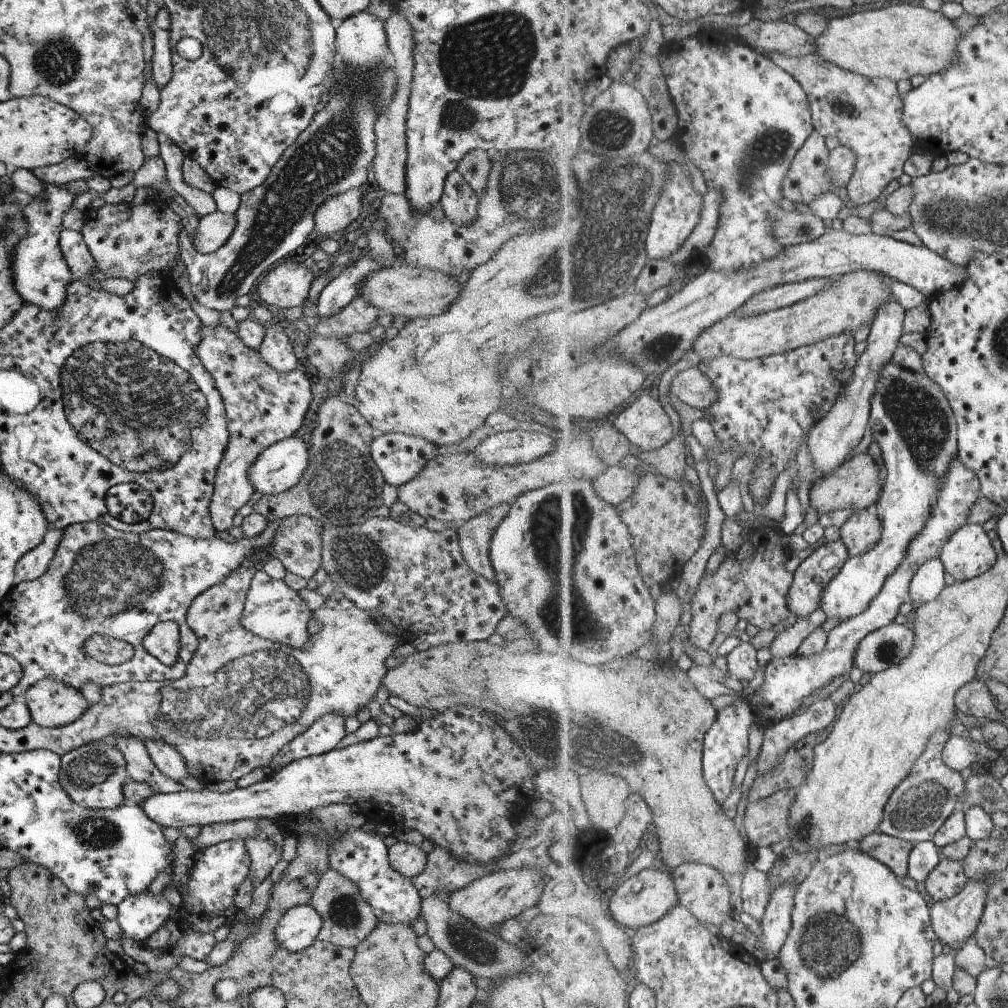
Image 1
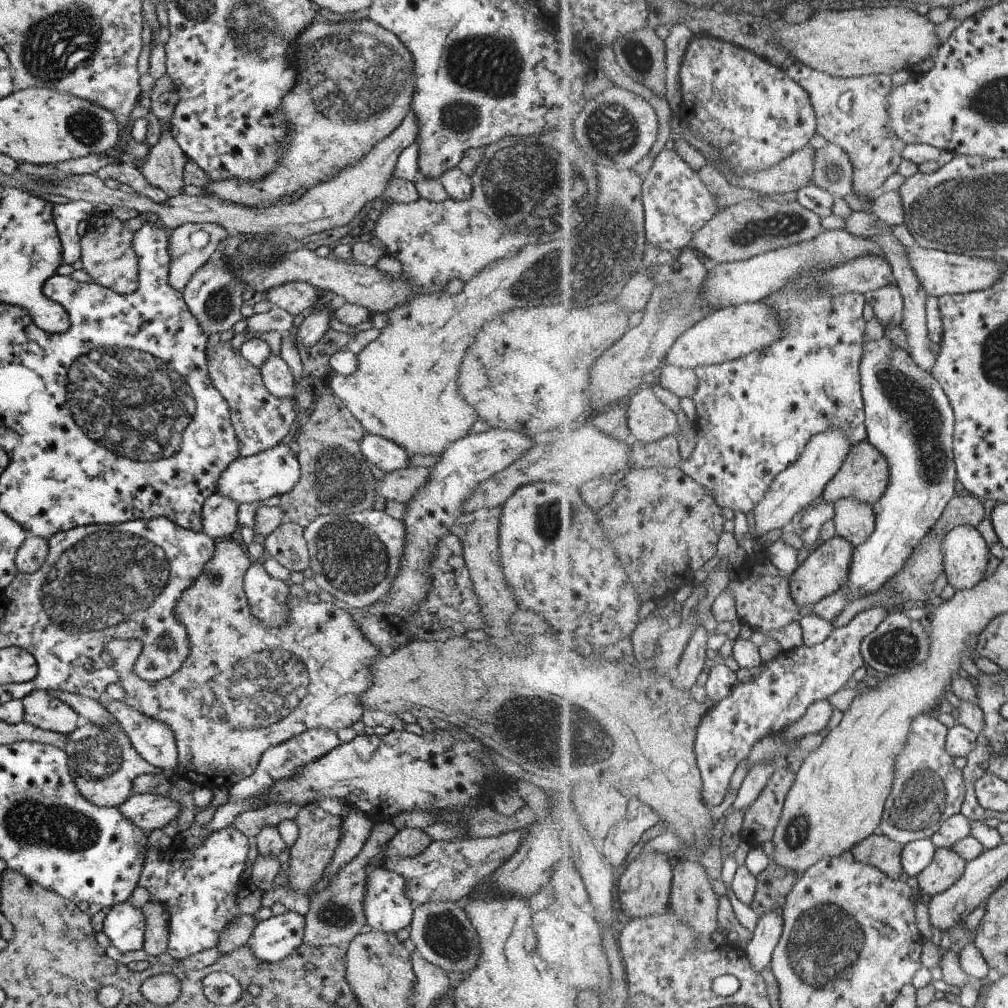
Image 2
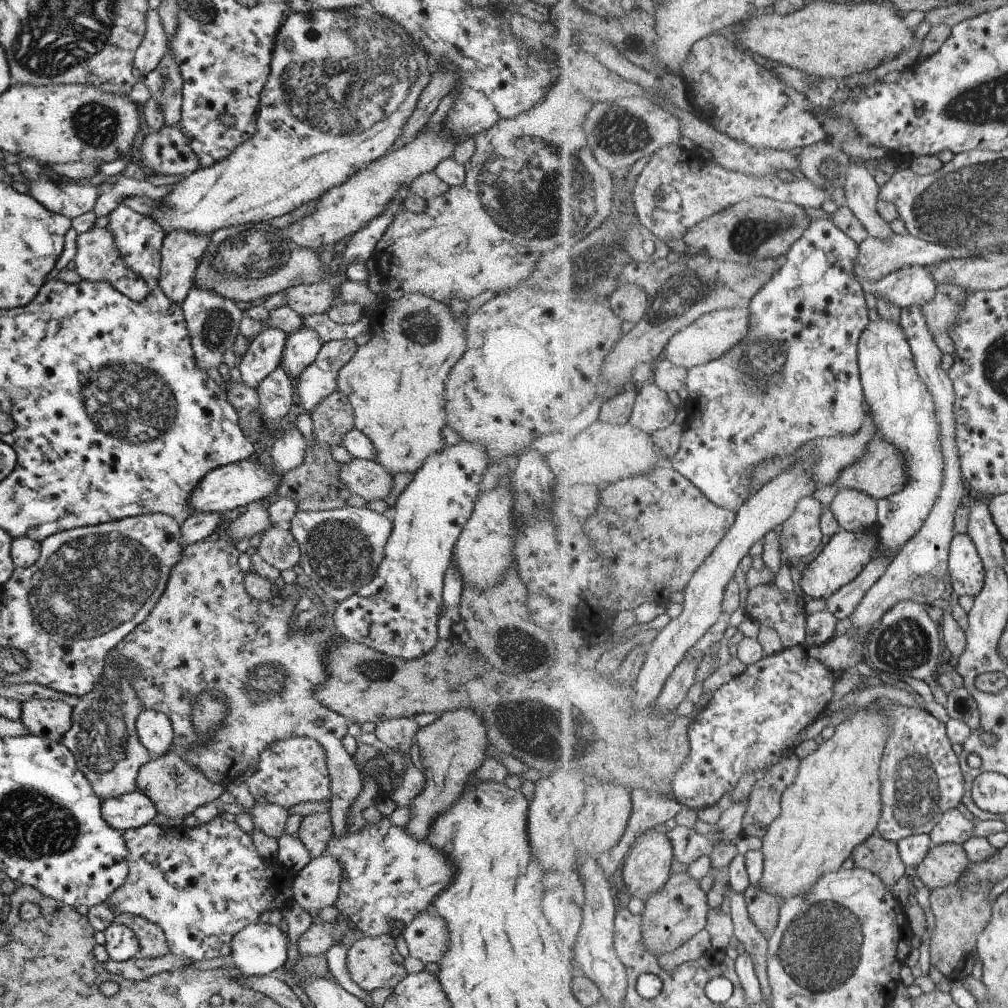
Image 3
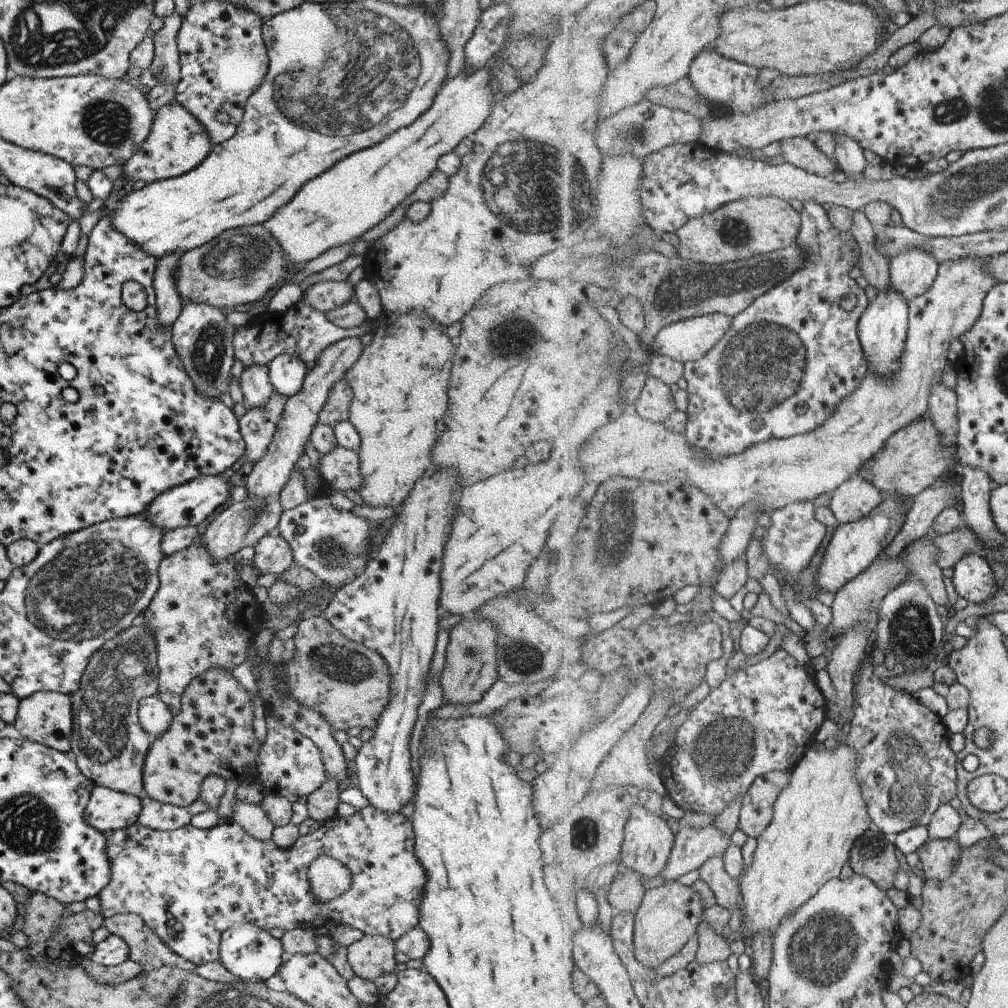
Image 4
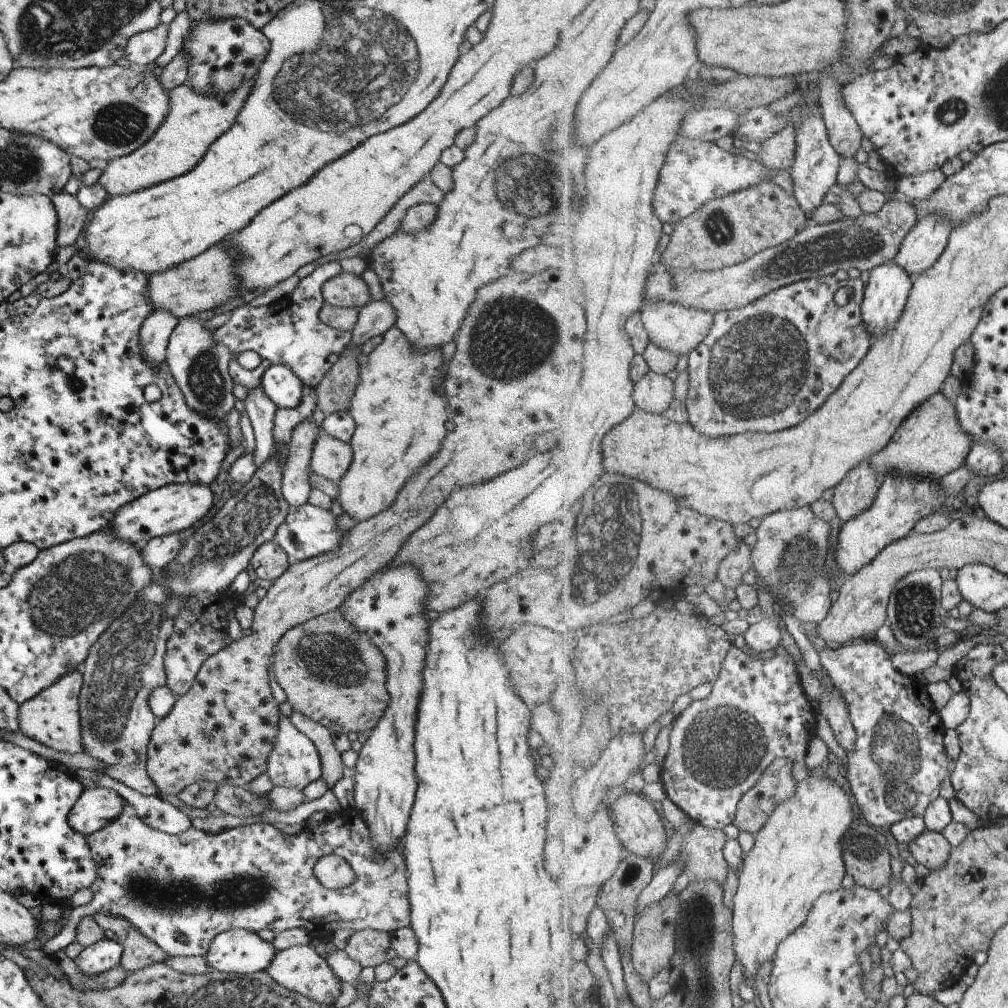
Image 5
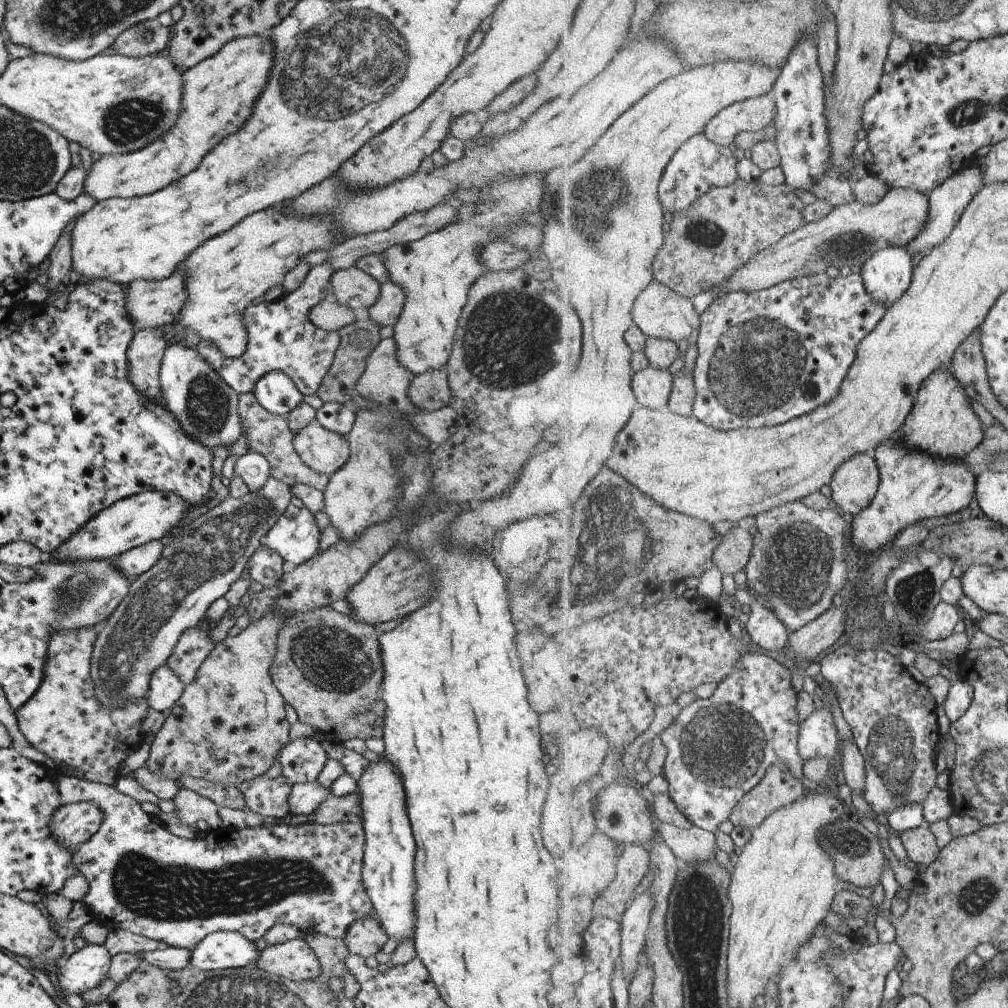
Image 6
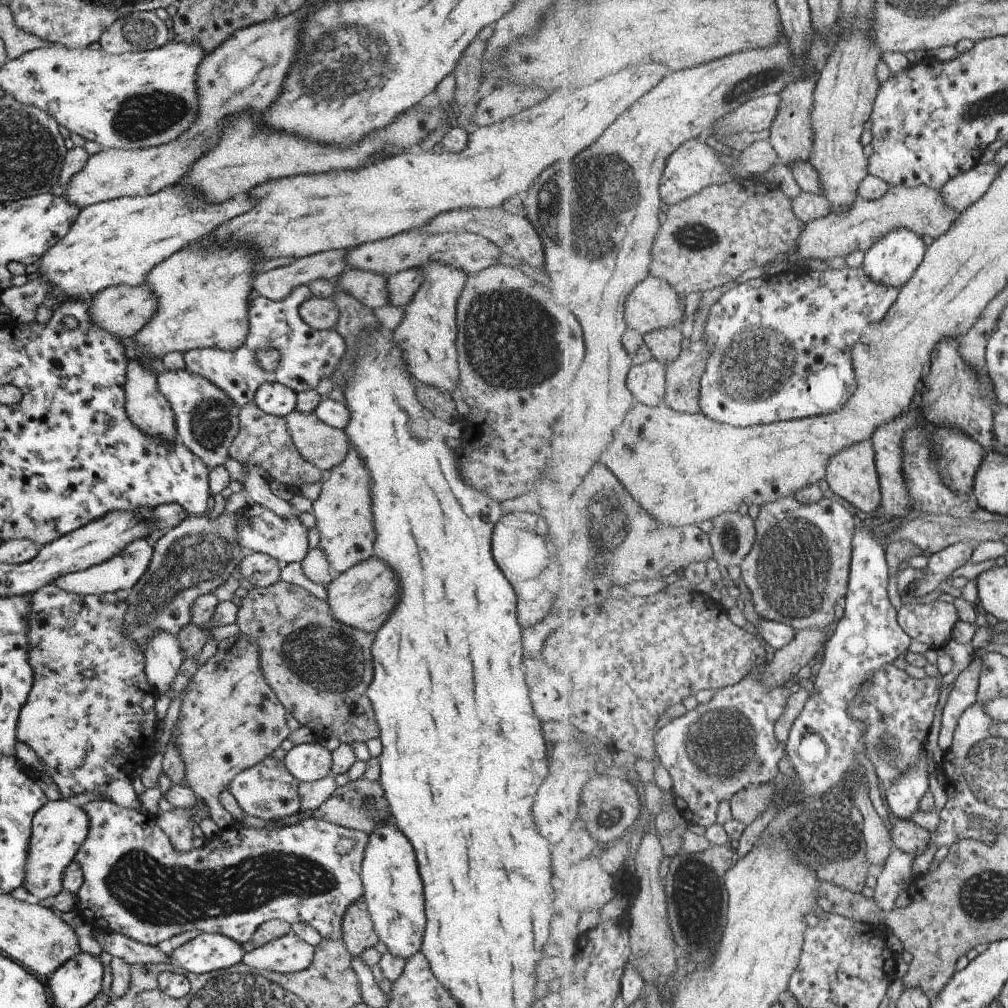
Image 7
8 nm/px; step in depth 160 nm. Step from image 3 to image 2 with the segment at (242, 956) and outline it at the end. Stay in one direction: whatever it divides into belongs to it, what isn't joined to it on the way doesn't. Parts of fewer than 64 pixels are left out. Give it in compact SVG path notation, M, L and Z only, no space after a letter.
M289 911L258 922L247 940L249 954L265 964L285 959L303 943L303 926L304 916Z

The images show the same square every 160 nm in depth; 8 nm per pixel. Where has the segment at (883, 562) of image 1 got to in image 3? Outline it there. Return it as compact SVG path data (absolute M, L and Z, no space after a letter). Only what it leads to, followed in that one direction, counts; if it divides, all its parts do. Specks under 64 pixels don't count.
M887 318L869 322L860 339L859 357L867 411L873 414L873 420L877 422L880 438L886 442L893 442L908 459L909 484L901 492L879 500L878 506L877 532L881 548L875 557L881 558L891 554L897 556L903 546L923 529L929 514L932 514L933 506L936 506L937 498L940 498L945 471L945 458L941 452L941 426L937 418L936 403L918 374L916 359L902 322L891 322Z

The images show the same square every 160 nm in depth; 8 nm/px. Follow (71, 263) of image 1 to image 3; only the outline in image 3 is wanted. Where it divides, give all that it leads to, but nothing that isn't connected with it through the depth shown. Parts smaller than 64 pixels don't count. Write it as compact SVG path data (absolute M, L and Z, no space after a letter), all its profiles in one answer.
M17 156L15 162L19 167L19 175L25 178L24 183L28 187L29 196L38 204L41 204L43 208L49 210L49 212L61 214L61 216L65 216L71 221L72 218L92 211L94 203L98 198L97 186L91 186L89 183L83 185L65 182L65 177L59 178L59 174L55 174L49 168L47 169L47 163L39 162L39 160L35 160L35 158Z

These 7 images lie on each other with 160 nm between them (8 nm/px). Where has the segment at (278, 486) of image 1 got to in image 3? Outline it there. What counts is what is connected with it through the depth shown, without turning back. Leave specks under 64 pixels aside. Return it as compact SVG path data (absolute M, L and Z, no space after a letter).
M243 460L215 468L208 474L205 474L193 492L189 494L189 510L192 514L221 514L237 508L237 506L246 506L249 502L261 500L269 497L273 490L277 490L277 478L271 476L269 472L271 466L260 464L256 460Z

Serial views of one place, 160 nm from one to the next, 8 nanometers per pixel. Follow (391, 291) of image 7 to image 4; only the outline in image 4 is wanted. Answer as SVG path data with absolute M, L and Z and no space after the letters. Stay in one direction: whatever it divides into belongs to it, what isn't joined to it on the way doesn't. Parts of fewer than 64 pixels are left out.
M345 337L344 339L326 346L316 358L314 365L308 369L303 377L301 388L286 398L281 416L275 425L270 442L258 461L255 461L248 474L245 488L247 498L239 504L234 503L217 514L205 528L205 532L196 540L203 545L210 554L213 562L221 562L228 556L236 555L244 546L255 546L255 543L273 530L278 523L282 508L279 493L288 481L292 470L304 458L305 442L309 433L317 423L318 414L328 397L330 388L344 378L345 371L353 366L362 351L359 338Z

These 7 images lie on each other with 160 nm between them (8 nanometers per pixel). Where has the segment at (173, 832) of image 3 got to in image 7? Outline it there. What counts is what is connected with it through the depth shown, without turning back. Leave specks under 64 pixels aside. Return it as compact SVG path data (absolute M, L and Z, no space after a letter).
M109 800L92 801L81 805L83 812L89 819L89 828L85 840L81 843L78 851L75 853L73 862L77 862L82 872L82 885L76 892L77 904L74 914L91 923L93 927L107 930L129 937L146 945L156 945L162 940L167 940L171 936L197 930L202 933L217 933L233 939L238 943L247 942L255 929L264 922L271 919L279 919L289 924L293 922L305 922L311 928L317 930L322 938L341 939L341 923L344 912L349 905L352 905L359 899L362 900L362 884L360 881L360 866L362 856L368 841L368 836L358 830L345 828L313 816L304 818L295 825L285 825L280 828L253 828L238 825L231 827L226 834L215 834L205 839L204 844L196 849L189 849L183 854L177 853L168 836L156 825L156 817L148 813L141 812L140 809L133 810L120 807Z

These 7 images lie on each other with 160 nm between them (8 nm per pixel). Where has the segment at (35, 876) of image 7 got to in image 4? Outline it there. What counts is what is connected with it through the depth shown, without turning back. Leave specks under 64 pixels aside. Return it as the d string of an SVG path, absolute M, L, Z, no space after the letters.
M94 786L83 814L89 826L107 834L133 824L141 807L141 799L138 796Z

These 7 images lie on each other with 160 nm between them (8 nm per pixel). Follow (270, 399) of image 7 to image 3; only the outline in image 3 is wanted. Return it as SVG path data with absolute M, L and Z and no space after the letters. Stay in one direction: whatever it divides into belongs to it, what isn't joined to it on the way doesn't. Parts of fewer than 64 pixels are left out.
M299 328L288 336L281 350L279 368L289 380L297 378L317 356L322 344L309 328Z

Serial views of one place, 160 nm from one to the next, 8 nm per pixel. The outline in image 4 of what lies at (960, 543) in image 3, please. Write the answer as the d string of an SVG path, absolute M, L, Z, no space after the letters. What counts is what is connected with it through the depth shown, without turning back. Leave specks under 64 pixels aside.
M969 553L957 562L951 580L956 592L975 604L995 598L1001 590L991 564L975 553Z

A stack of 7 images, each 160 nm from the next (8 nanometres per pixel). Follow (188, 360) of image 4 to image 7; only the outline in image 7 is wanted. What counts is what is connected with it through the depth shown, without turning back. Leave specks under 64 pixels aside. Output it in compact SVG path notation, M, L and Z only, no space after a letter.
M165 369L156 376L158 392L170 404L174 416L176 438L181 441L191 454L202 460L206 467L211 470L214 466L222 465L228 458L228 448L233 437L238 431L238 406L223 392L206 378L191 374L187 369L169 370Z

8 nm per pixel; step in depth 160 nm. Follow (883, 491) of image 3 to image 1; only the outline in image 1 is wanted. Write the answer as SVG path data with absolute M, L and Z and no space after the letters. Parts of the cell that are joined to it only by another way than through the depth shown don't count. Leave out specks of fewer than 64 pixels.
M867 451L864 454L853 456L833 474L824 476L819 479L819 482L814 483L810 490L810 506L819 516L844 509L851 509L854 512L870 510L878 504L881 495L880 467Z

